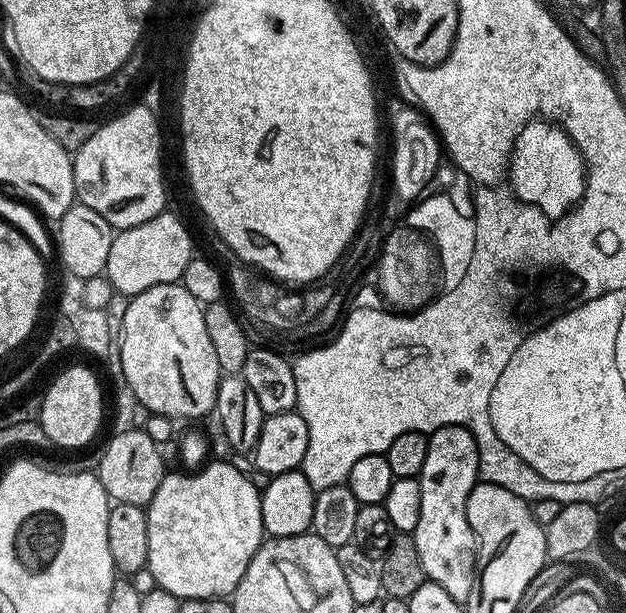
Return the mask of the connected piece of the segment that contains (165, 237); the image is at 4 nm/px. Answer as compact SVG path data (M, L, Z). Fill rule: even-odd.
M164 210L160 216L149 218L149 222L141 222L141 226L116 231L113 246L109 246L105 277L114 291L130 298L149 290L149 286L182 281L185 266L192 258L190 230L171 210Z

